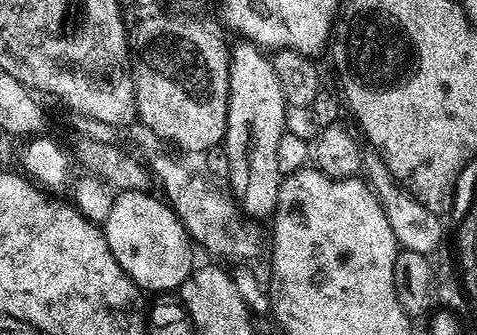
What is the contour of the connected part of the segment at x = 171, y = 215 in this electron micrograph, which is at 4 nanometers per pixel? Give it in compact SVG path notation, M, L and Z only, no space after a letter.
M126 190L115 194L110 215L102 223L106 243L110 243L110 251L114 255L114 259L118 259L122 271L126 271L128 278L134 284L139 285L141 290L149 291L148 289L153 289L156 293L162 292L163 289L176 291L179 290L180 284L192 274L194 242L189 237L187 230L184 229L184 225L173 206L165 200L160 199L158 201L149 195L150 193L145 190Z

